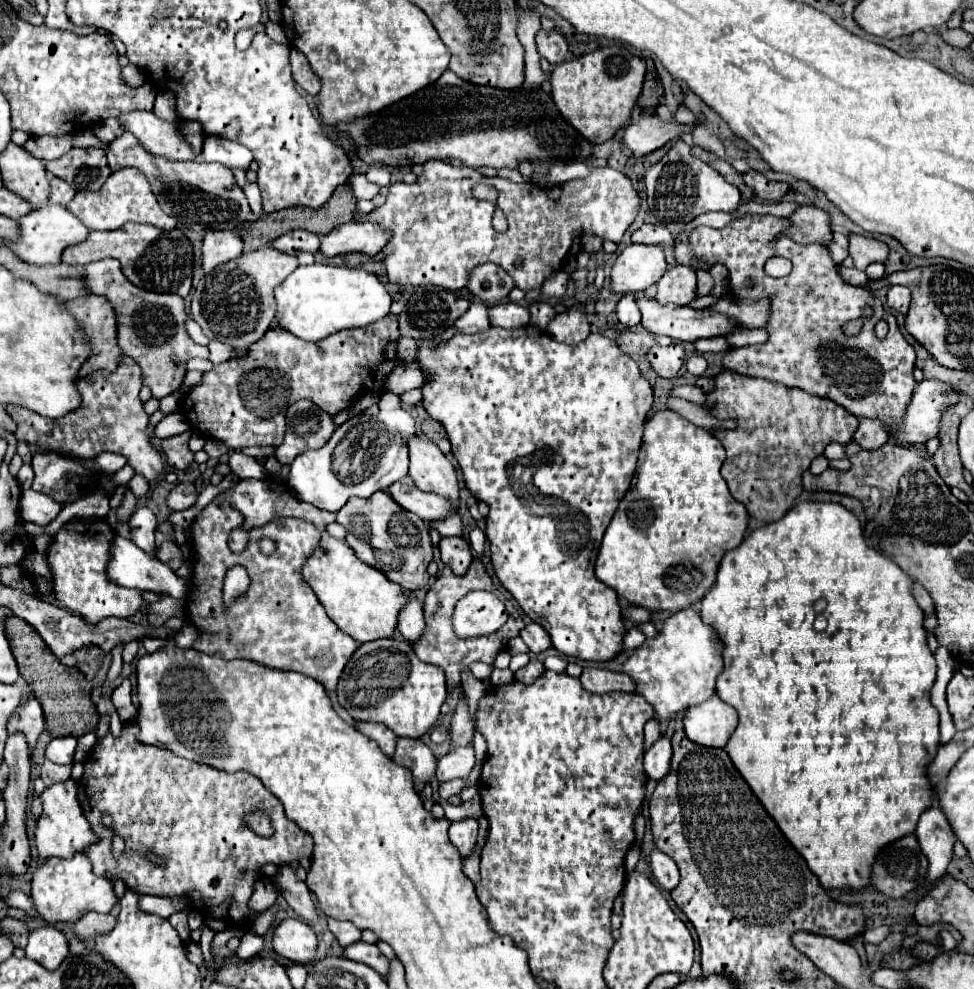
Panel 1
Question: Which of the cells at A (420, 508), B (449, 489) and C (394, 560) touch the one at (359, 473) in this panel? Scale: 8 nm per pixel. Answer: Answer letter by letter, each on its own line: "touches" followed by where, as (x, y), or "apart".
A: touches (396, 481)
B: touches (408, 452)
C: touches (360, 497)

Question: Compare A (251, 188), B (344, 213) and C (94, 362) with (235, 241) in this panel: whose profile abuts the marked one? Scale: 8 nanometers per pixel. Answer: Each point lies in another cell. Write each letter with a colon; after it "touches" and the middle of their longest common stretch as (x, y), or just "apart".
A: apart
B: touches (242, 240)
C: apart

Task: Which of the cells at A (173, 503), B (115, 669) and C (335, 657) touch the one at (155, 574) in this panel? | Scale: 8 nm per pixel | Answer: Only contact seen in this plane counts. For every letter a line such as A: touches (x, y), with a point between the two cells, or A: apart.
A: apart
B: apart
C: touches (188, 590)

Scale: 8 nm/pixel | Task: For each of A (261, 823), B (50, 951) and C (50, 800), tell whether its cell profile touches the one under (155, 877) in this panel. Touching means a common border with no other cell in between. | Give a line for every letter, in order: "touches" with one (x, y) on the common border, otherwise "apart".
A: touches (252, 830)
B: apart
C: touches (87, 818)

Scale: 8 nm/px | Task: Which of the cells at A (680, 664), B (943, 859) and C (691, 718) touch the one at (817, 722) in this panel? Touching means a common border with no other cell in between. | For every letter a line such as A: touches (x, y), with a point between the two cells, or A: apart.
A: touches (719, 642)
B: touches (920, 816)
C: touches (736, 713)

